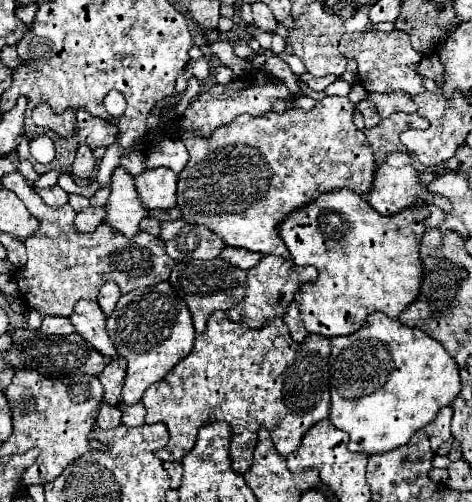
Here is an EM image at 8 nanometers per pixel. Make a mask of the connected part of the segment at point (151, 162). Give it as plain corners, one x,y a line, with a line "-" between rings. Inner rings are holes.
163,134
163,140
161,142
153,142
151,144
151,150
147,154
147,166
149,168
157,168
157,166
167,166
171,168
175,174
179,174
185,164
187,164
187,150
185,150
185,144
177,138
173,140
171,136

